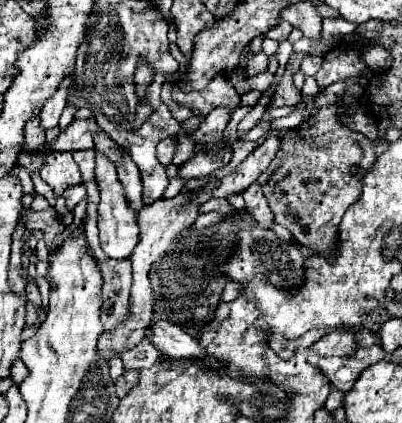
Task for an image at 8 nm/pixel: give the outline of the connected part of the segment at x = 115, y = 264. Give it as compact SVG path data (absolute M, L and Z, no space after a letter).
M98 261L102 271L102 323L104 331L120 329L130 315L128 299L132 285L132 267L130 261Z

